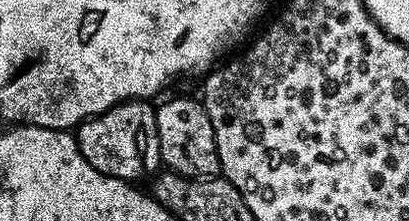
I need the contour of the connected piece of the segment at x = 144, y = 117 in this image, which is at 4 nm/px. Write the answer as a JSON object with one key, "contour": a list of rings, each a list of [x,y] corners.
{"contour":[[[148,100],[122,101],[114,109],[81,122],[76,126],[75,136],[83,159],[108,177],[137,183],[144,173],[156,174],[161,165],[157,110]]]}

